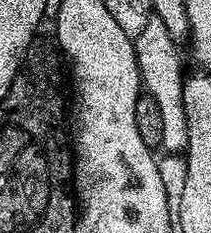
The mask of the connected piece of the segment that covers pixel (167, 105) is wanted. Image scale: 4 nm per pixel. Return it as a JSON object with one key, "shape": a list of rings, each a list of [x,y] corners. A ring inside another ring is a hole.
{"shape":[[[154,16],[144,28],[144,32],[140,32],[140,36],[134,39],[134,51],[138,61],[138,71],[142,73],[142,85],[145,93],[150,94],[152,100],[156,100],[156,104],[164,116],[164,140],[161,149],[182,152],[186,149],[186,113],[182,107],[184,78],[183,75],[178,75],[178,63],[182,58],[176,51],[170,50],[174,39],[176,39],[175,35],[170,29],[162,25],[159,17]]]}

